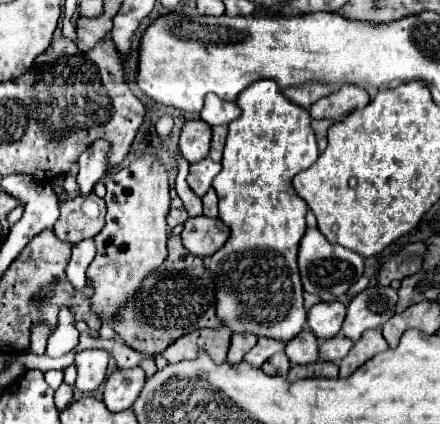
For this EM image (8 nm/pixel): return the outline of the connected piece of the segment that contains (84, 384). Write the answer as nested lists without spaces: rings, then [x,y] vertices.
[[[82,350],[74,356],[74,366],[78,370],[76,378],[76,388],[80,392],[92,392],[96,390],[104,376],[106,376],[106,366],[110,360],[110,352],[106,350]]]

